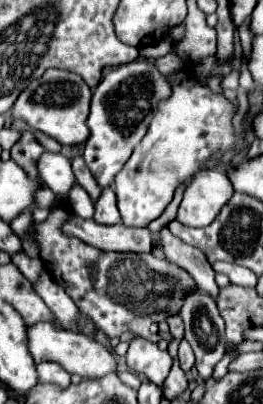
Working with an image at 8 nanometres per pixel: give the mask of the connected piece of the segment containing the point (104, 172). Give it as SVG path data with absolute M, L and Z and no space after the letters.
M137 59L109 71L93 91L91 113L87 125L91 135L85 143L85 163L95 175L101 187L109 187L115 175L123 169L133 147L145 137L149 123L157 111L159 101L171 97L169 79L159 73L155 63L147 59Z

